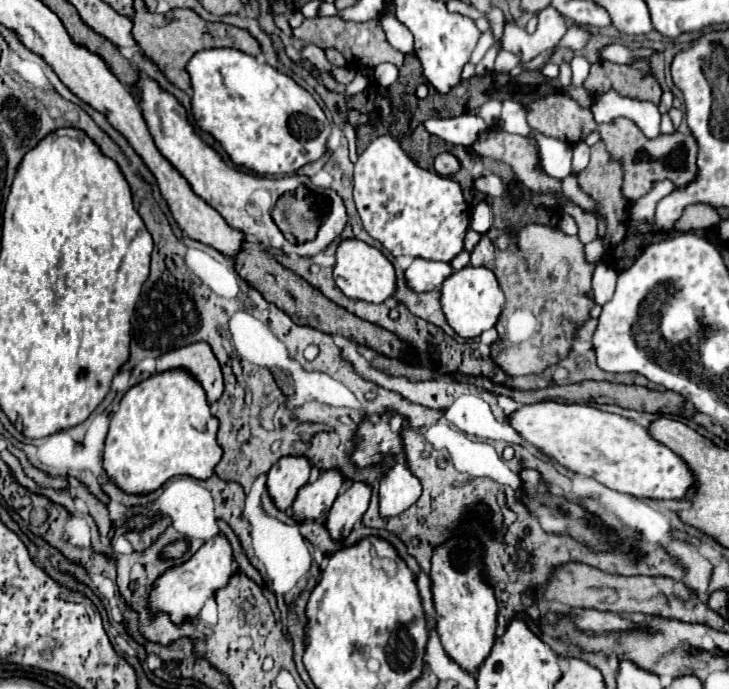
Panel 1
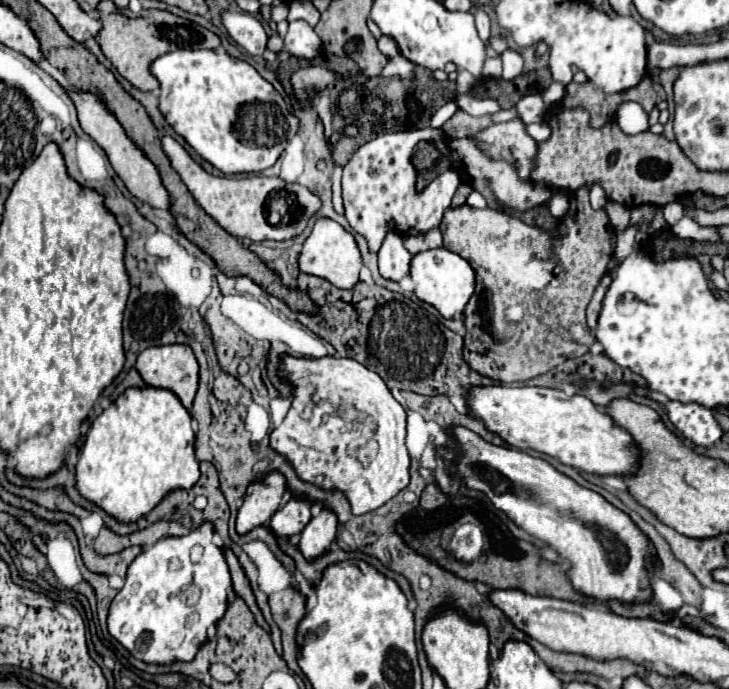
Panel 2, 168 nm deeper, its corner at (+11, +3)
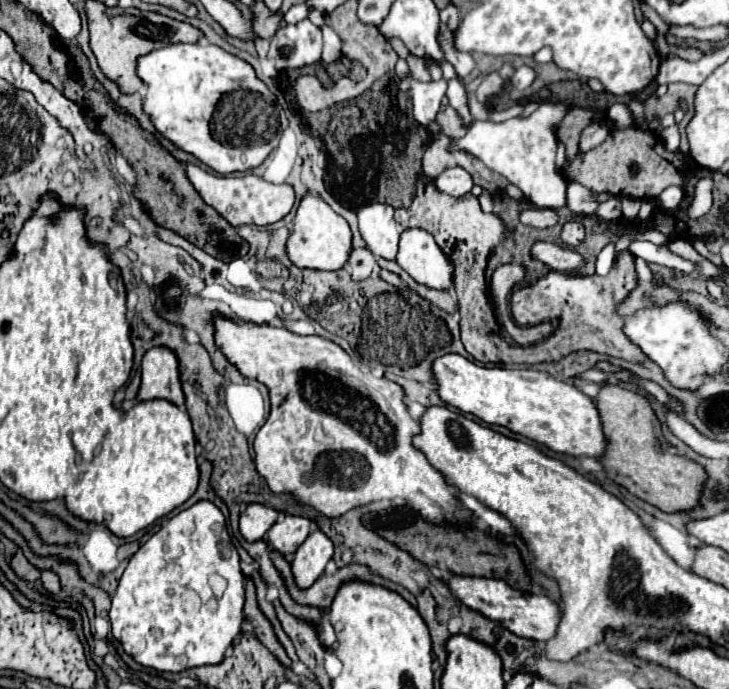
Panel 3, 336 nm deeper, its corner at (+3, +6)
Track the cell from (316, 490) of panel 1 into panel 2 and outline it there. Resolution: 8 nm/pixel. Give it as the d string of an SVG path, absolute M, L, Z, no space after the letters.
M289 499L269 521L269 529L275 537L293 537L305 529L311 519L311 505L307 501Z

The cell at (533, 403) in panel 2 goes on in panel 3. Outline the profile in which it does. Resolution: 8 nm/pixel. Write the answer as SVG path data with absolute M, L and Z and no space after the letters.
M449 354L435 360L433 374L445 404L451 404L465 414L473 414L487 424L505 426L515 434L545 444L553 452L569 456L601 458L607 450L595 402L573 384L555 380L547 372L487 368L473 364L463 356Z

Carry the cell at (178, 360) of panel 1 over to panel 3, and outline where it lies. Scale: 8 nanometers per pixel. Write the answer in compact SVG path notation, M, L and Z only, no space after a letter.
M155 346L145 352L141 362L141 390L137 400L165 398L179 408L185 408L185 394L181 388L179 358L165 346Z

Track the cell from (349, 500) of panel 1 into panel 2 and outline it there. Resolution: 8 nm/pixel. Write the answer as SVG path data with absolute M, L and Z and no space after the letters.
M323 509L301 531L301 539L297 547L305 555L305 559L313 561L329 549L329 545L335 539L335 533L337 533L337 517L331 511Z

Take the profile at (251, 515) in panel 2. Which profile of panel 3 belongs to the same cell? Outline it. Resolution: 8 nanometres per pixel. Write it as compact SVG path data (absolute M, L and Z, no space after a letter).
M249 504L241 514L239 530L247 542L261 540L265 532L275 524L277 516L279 512L275 508L269 508L265 504Z

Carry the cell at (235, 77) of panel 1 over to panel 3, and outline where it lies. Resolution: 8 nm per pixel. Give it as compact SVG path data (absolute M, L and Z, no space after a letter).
M197 42L197 44L171 44L169 48L159 48L157 52L149 52L147 56L141 56L139 64L137 64L137 74L141 76L141 80L145 82L145 102L143 102L143 110L151 116L151 120L155 122L155 128L169 138L175 146L183 148L185 152L193 154L195 158L199 158L203 164L211 166L215 172L219 174L233 174L233 172L247 172L259 164L265 162L265 158L271 154L273 148L277 148L279 144L279 134L281 130L285 130L289 126L289 120L285 116L285 110L281 108L281 104L277 102L277 96L267 88L267 84L255 74L253 66L247 64L245 60L225 52L223 48L215 46L215 44L207 44L207 42Z

